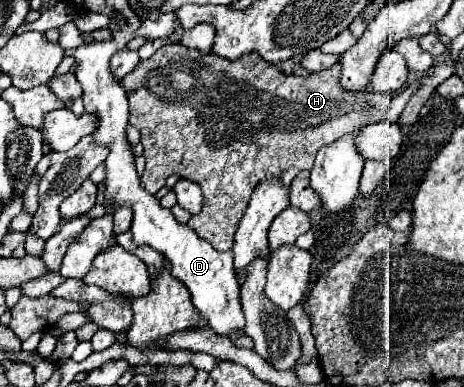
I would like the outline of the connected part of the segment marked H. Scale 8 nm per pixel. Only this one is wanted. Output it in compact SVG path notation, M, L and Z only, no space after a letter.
M166 43L164 47L160 47L150 59L146 61L140 61L136 65L134 71L130 71L120 83L122 87L126 89L128 93L128 101L130 101L130 125L138 127L140 131L140 143L144 145L144 157L146 157L146 169L140 176L140 185L150 193L155 195L162 187L165 186L165 180L173 174L180 175L184 179L190 179L190 181L196 181L200 187L202 187L202 193L204 193L204 209L194 215L190 219L190 229L198 233L198 237L206 239L210 245L214 245L218 251L228 251L232 249L234 245L234 233L238 229L238 223L248 207L248 201L250 201L250 195L254 191L254 187L258 183L262 183L264 179L268 177L282 177L284 183L290 183L294 179L294 175L298 175L302 169L310 169L312 163L314 163L314 155L318 153L320 147L324 147L326 143L334 143L334 139L340 139L346 131L352 131L354 127L362 127L362 123L370 125L370 123L376 123L376 121L382 121L385 119L387 108L391 97L387 93L370 93L370 99L366 99L366 103L362 103L362 99L358 99L358 95L350 95L350 91L342 91L340 83L338 83L338 71L340 71L340 65L334 65L326 71L320 71L320 73L312 73L310 77L298 77L298 75L286 75L282 73L278 67L266 63L260 55L244 55L242 59L236 59L236 61L228 61L228 59L218 59L216 55L208 53L208 55L200 55L198 51L194 49L186 49L184 45L180 43Z

